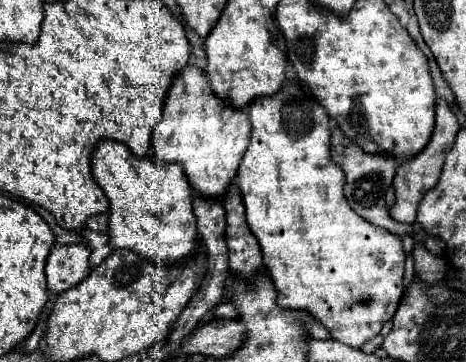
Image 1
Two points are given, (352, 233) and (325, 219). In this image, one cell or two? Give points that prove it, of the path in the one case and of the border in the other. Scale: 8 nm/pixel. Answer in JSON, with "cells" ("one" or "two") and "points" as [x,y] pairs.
{"cells":"one","points":[[337,233]]}

